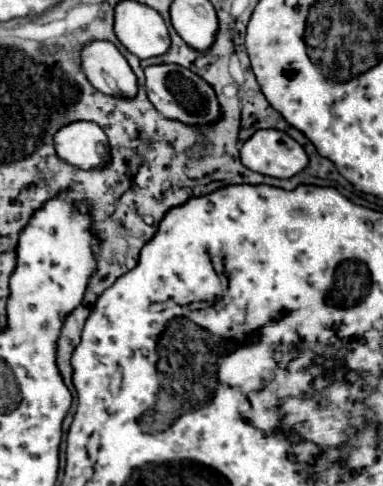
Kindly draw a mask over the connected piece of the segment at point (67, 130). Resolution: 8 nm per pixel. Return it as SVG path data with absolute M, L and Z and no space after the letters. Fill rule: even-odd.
M93 122L63 126L55 134L55 150L61 160L81 170L107 168L111 162L107 134Z

